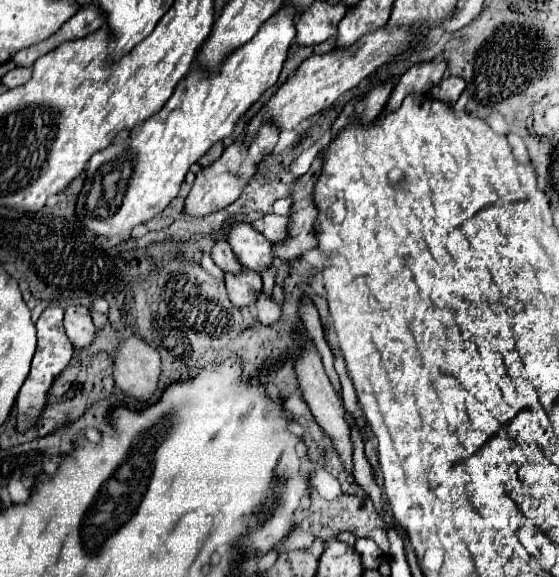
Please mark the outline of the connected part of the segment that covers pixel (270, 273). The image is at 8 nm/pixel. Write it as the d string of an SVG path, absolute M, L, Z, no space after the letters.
M272 264L269 268L262 272L262 282L263 282L263 292L267 294L267 296L272 297L272 290L275 284L275 274L276 267Z

